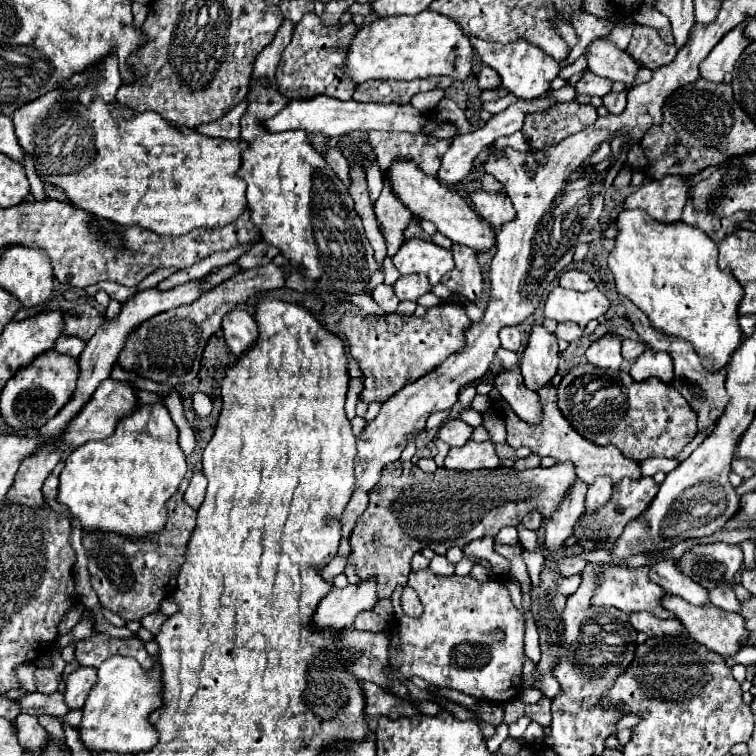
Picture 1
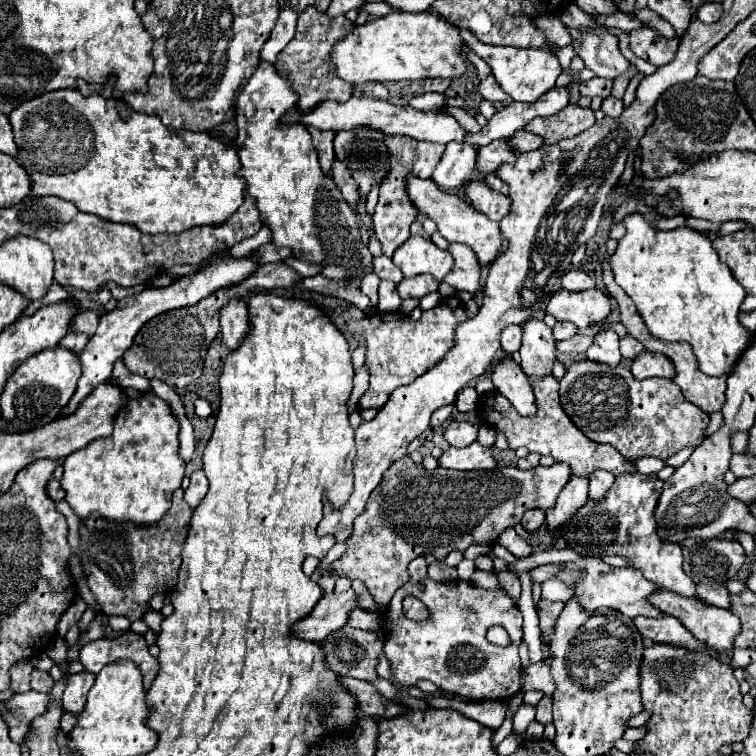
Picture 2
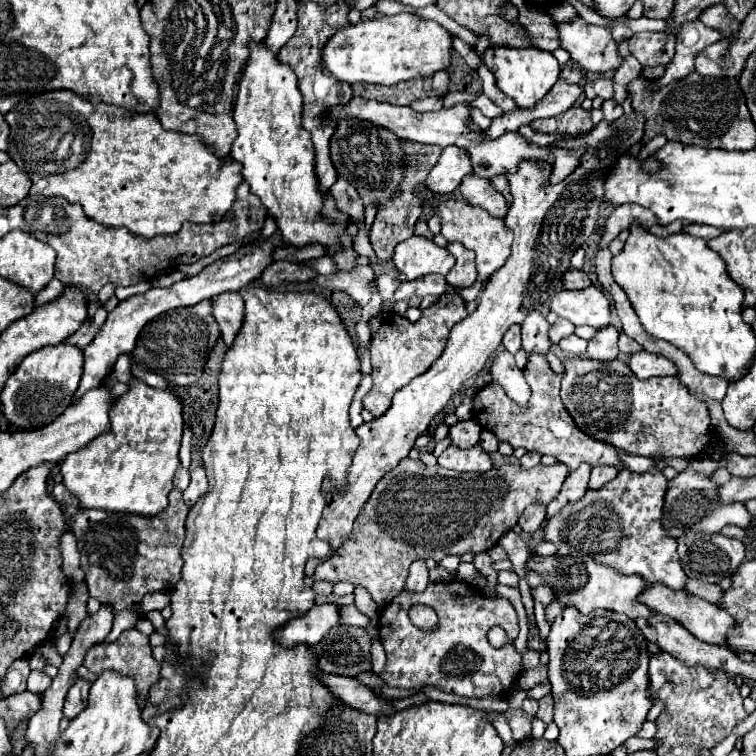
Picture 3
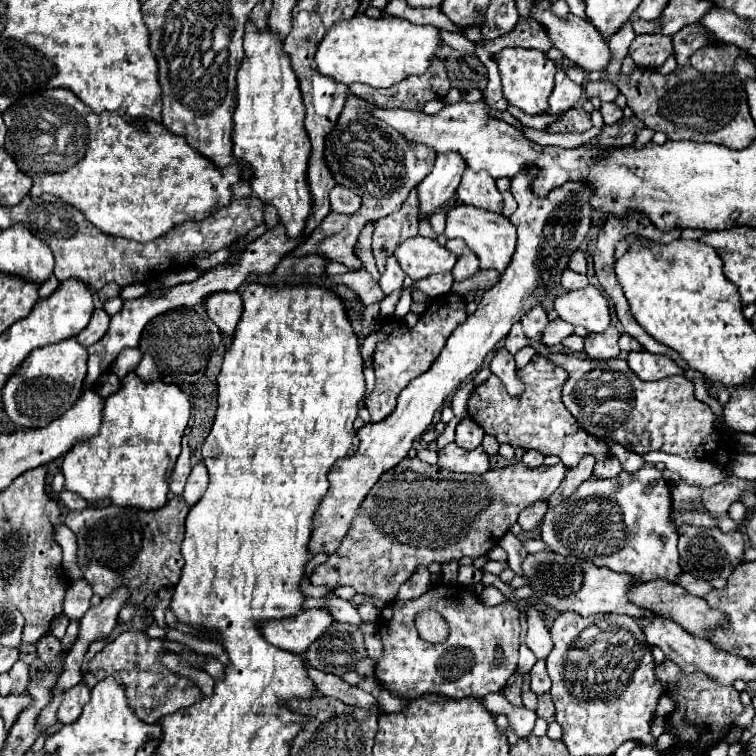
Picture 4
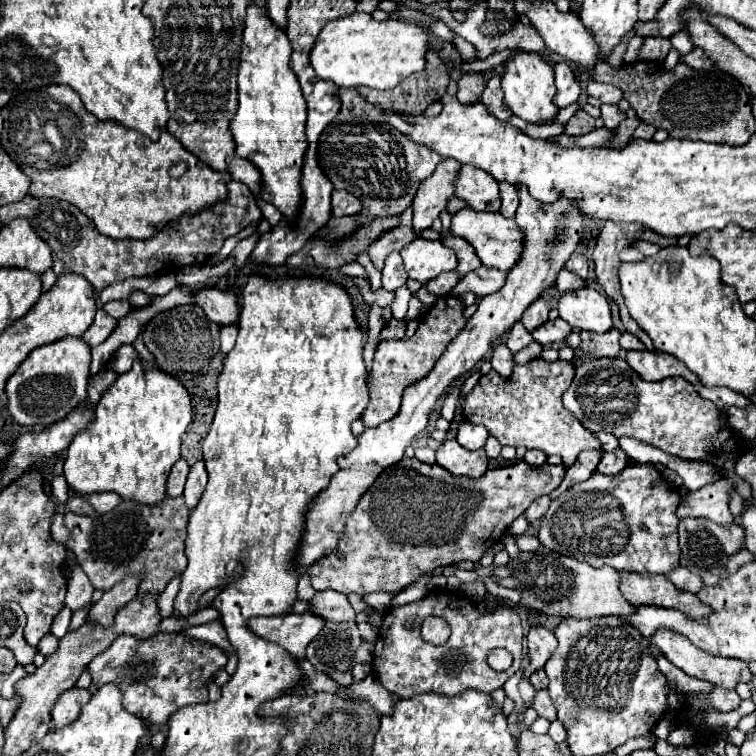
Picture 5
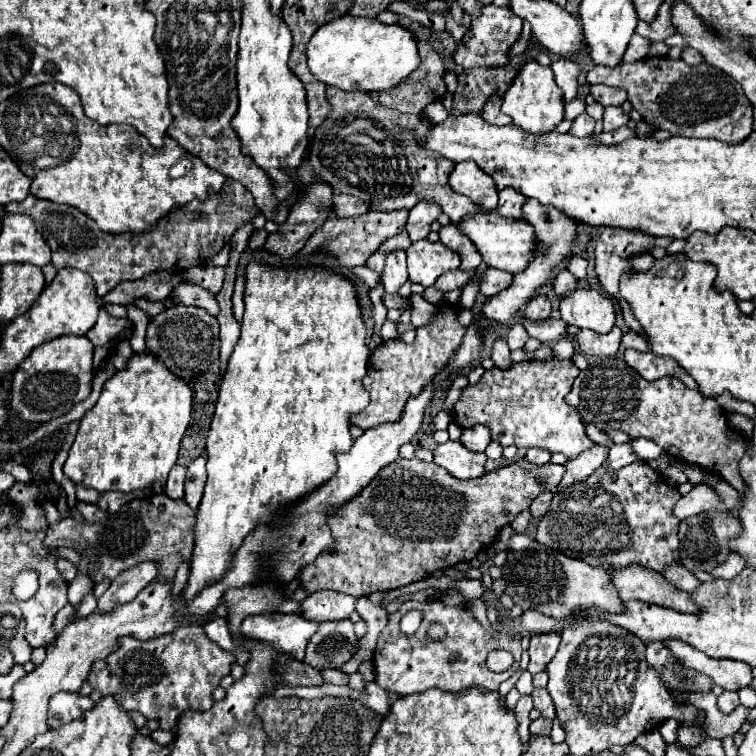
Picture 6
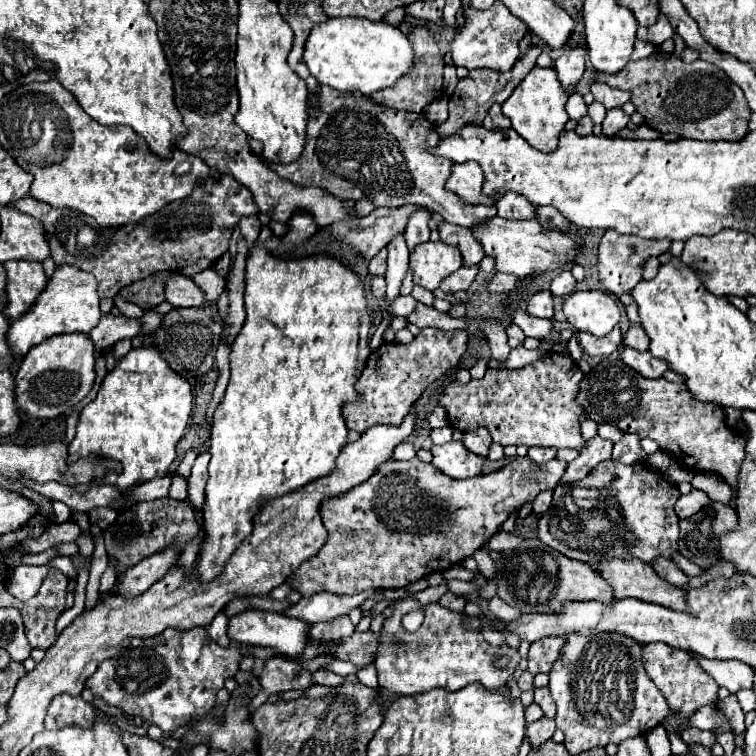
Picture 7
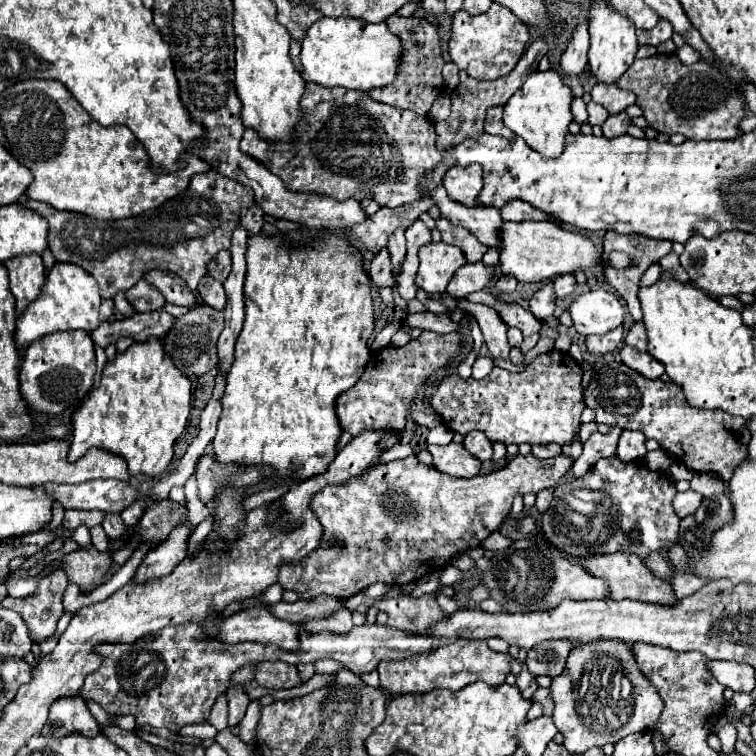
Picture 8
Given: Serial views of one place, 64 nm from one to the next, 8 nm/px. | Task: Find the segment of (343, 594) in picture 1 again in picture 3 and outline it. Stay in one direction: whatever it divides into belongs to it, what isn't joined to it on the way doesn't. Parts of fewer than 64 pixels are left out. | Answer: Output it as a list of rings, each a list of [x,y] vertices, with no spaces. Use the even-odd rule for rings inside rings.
[[[318,604],[308,610],[308,614],[294,618],[292,622],[286,622],[280,632],[276,632],[276,640],[282,646],[294,646],[294,644],[318,644],[332,626],[340,624],[340,610],[342,604]]]

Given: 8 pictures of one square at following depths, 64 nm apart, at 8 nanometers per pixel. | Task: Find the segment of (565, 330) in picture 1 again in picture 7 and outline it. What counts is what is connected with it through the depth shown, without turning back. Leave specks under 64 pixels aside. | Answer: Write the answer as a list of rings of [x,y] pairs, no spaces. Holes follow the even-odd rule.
[[[518,310],[514,312],[512,316],[512,322],[518,324],[526,336],[532,336],[532,338],[538,338],[538,340],[546,340],[550,338],[552,332],[556,332],[554,328],[554,322],[552,320],[540,320],[540,318],[532,318],[528,312],[524,310]]]

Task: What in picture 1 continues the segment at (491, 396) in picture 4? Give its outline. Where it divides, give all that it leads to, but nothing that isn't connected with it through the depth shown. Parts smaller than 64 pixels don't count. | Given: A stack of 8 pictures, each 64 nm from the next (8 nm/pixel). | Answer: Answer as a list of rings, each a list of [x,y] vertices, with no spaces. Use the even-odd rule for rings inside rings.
[[[544,386],[544,390],[538,390],[538,396],[540,396],[542,406],[544,406],[544,418],[542,418],[542,422],[538,426],[520,422],[520,418],[516,418],[510,408],[506,408],[506,410],[500,410],[498,408],[498,412],[504,412],[504,422],[506,422],[506,430],[508,430],[506,442],[512,448],[528,446],[538,456],[550,456],[556,462],[570,460],[576,466],[578,478],[582,482],[586,482],[588,486],[592,486],[592,482],[596,478],[600,478],[600,476],[610,478],[614,486],[618,486],[624,478],[630,478],[630,480],[642,478],[640,462],[630,460],[630,458],[624,458],[620,454],[620,450],[616,450],[616,446],[596,446],[596,444],[588,442],[586,438],[582,438],[576,430],[572,430],[572,426],[568,424],[568,420],[560,414],[558,406],[556,406],[556,388],[554,386]]]

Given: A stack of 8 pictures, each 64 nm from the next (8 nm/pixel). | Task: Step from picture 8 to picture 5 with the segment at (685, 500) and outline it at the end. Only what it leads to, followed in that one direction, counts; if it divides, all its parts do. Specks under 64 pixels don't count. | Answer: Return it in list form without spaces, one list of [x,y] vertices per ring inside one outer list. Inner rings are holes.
[[[720,478],[714,484],[708,484],[696,492],[690,492],[686,504],[678,506],[676,514],[678,518],[702,516],[702,518],[710,518],[720,526],[730,526],[734,522],[734,516],[728,510],[728,502],[734,490],[736,490],[734,482],[730,482],[728,478]]]

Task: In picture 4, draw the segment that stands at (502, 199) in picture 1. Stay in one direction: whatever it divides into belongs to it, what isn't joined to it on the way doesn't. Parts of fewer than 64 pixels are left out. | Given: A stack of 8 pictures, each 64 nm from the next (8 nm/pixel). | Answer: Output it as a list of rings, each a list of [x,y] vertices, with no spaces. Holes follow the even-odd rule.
[[[466,170],[462,174],[462,182],[458,186],[456,196],[464,204],[472,204],[496,214],[500,214],[504,208],[502,194],[498,192],[494,178],[488,178],[488,174],[476,174],[472,170]]]

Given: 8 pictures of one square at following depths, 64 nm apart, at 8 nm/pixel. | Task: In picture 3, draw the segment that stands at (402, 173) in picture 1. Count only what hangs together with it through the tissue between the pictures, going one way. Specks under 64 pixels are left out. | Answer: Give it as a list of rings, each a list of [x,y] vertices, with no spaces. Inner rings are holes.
[[[418,186],[414,192],[422,202],[432,204],[434,214],[438,214],[440,222],[442,222],[442,236],[448,242],[454,242],[454,240],[462,242],[466,248],[476,252],[477,281],[470,288],[457,291],[466,302],[475,301],[482,283],[488,279],[488,276],[494,270],[498,270],[506,262],[506,258],[510,254],[510,246],[512,246],[512,232],[504,226],[504,222],[500,218],[492,218],[486,210],[482,210],[478,206],[470,206],[468,202],[462,202],[462,200],[456,200],[456,198],[448,198],[448,200],[438,198],[436,194],[430,194],[430,190],[426,186]]]

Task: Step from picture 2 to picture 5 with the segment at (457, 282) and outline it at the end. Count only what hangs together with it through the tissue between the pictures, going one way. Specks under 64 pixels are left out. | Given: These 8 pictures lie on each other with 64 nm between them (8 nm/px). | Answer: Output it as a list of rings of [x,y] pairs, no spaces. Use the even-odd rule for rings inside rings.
[[[448,234],[448,236],[444,238],[444,244],[456,252],[456,256],[458,256],[458,268],[456,268],[456,272],[458,272],[460,276],[466,276],[468,272],[472,272],[472,270],[476,270],[476,268],[482,266],[480,258],[476,256],[476,252],[472,250],[472,246],[470,246],[464,238],[450,236],[450,234]]]

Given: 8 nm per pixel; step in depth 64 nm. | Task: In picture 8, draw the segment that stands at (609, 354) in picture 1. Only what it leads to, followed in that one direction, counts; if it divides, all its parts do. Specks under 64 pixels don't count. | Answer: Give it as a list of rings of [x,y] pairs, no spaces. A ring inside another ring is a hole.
[[[622,326],[616,330],[604,334],[604,336],[588,336],[586,338],[586,348],[590,354],[610,354],[622,346]]]

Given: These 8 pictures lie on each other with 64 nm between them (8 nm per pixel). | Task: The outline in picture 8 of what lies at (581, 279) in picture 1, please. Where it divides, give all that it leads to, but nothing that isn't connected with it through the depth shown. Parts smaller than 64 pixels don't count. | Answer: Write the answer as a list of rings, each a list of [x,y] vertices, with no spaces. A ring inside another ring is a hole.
[[[572,274],[556,276],[556,280],[554,280],[552,284],[554,284],[554,292],[556,292],[556,296],[558,296],[558,298],[564,298],[564,296],[572,294],[572,292],[574,292],[574,288],[576,288],[576,280],[574,280],[574,276],[572,276]]]

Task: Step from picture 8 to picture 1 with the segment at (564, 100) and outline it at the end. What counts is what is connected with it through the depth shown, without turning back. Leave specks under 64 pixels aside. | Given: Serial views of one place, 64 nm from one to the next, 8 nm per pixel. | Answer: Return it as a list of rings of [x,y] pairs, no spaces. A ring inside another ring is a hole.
[[[470,38],[470,42],[472,46],[476,46],[476,54],[482,58],[482,62],[498,72],[498,76],[502,78],[502,86],[522,100],[534,100],[542,96],[546,90],[550,90],[550,82],[560,72],[560,64],[556,64],[550,54],[546,54],[542,48],[530,44],[524,38],[518,38],[508,44],[488,42],[488,40],[478,40],[478,38]]]

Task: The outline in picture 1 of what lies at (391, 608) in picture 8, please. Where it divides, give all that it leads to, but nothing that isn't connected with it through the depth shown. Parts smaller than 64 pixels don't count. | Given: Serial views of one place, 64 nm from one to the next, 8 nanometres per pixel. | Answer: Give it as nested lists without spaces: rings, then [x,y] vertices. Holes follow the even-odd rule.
[[[430,568],[410,572],[408,586],[412,586],[424,606],[420,618],[410,618],[400,608],[402,586],[396,586],[392,592],[396,626],[400,632],[402,646],[400,650],[392,650],[392,666],[398,666],[404,678],[420,676],[428,684],[438,688],[454,688],[478,700],[486,698],[492,702],[506,704],[514,700],[522,690],[522,664],[524,664],[524,618],[516,610],[510,600],[510,592],[506,590],[506,580],[492,578],[488,582],[478,582],[472,576],[438,576]],[[494,632],[504,632],[504,640],[494,642]]]

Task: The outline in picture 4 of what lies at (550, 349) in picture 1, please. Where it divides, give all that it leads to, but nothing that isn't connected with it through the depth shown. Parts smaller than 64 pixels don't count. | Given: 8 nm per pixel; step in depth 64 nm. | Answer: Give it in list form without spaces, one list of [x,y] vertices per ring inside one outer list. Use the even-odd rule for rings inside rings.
[[[536,306],[532,308],[524,318],[522,318],[522,328],[524,328],[524,334],[526,338],[542,344],[542,334],[544,334],[544,328],[548,326],[548,318],[546,318],[546,312],[542,310],[542,306]]]

